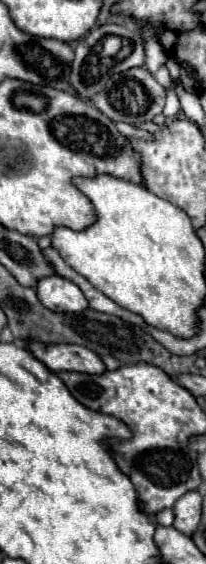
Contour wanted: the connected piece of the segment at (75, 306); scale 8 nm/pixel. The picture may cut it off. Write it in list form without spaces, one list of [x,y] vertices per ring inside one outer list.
[[[47,276],[35,284],[37,298],[49,306],[53,312],[65,314],[79,314],[87,308],[85,296],[81,294],[79,286],[61,278],[61,276]]]

